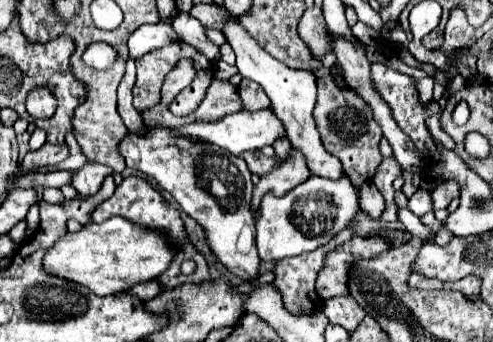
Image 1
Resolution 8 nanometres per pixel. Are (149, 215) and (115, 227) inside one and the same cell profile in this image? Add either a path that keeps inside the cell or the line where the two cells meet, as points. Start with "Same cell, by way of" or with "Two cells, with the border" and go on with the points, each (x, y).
Two cells, with the border (92, 221), (101, 223), (115, 216), (123, 216), (123, 218), (132, 220), (134, 223), (142, 224), (149, 228), (161, 229), (166, 234), (167, 237)

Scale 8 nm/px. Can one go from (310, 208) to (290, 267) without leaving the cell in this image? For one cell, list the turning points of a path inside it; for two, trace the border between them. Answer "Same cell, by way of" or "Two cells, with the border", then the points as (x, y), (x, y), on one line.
Two cells, with the border (276, 263), (285, 258), (314, 252), (317, 248), (333, 240), (334, 236), (337, 236), (339, 232), (350, 227)

